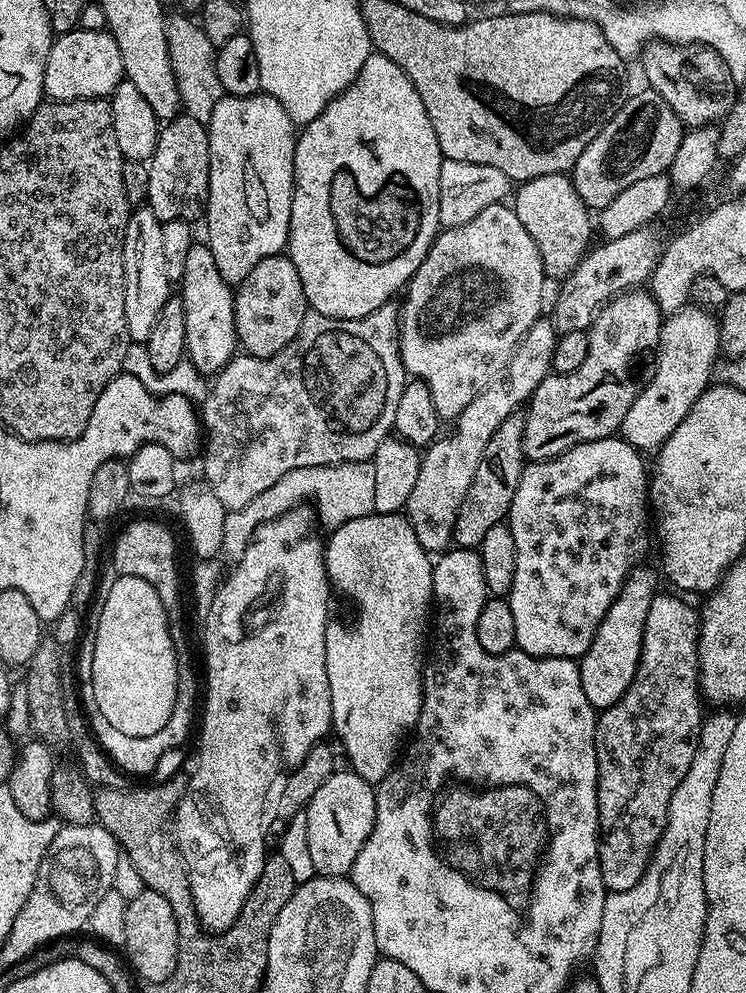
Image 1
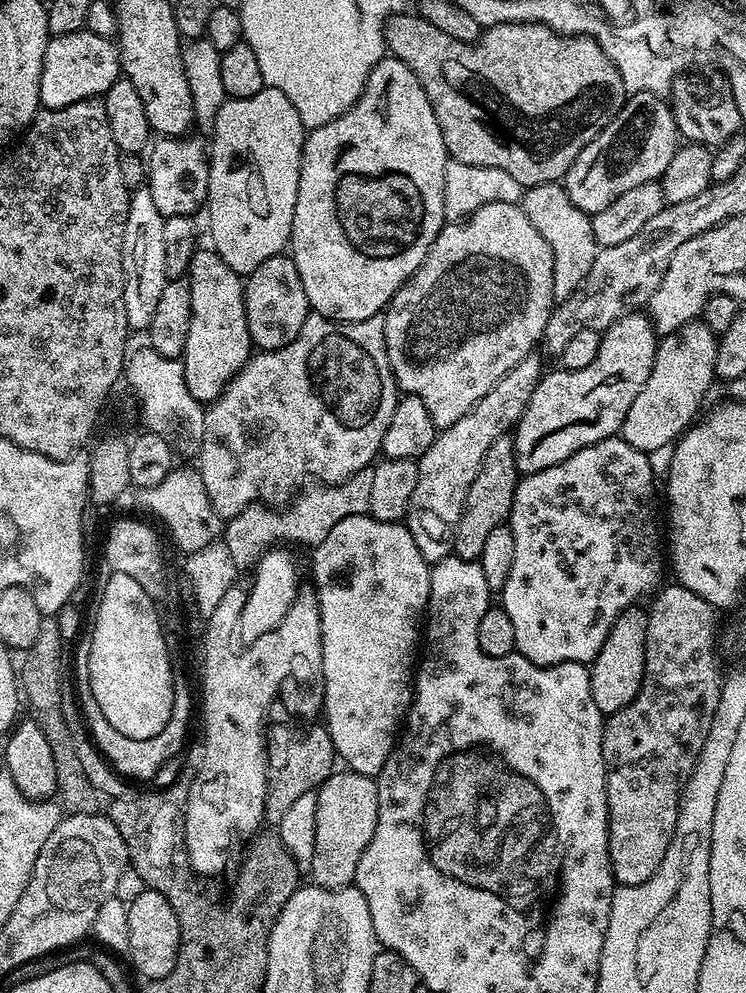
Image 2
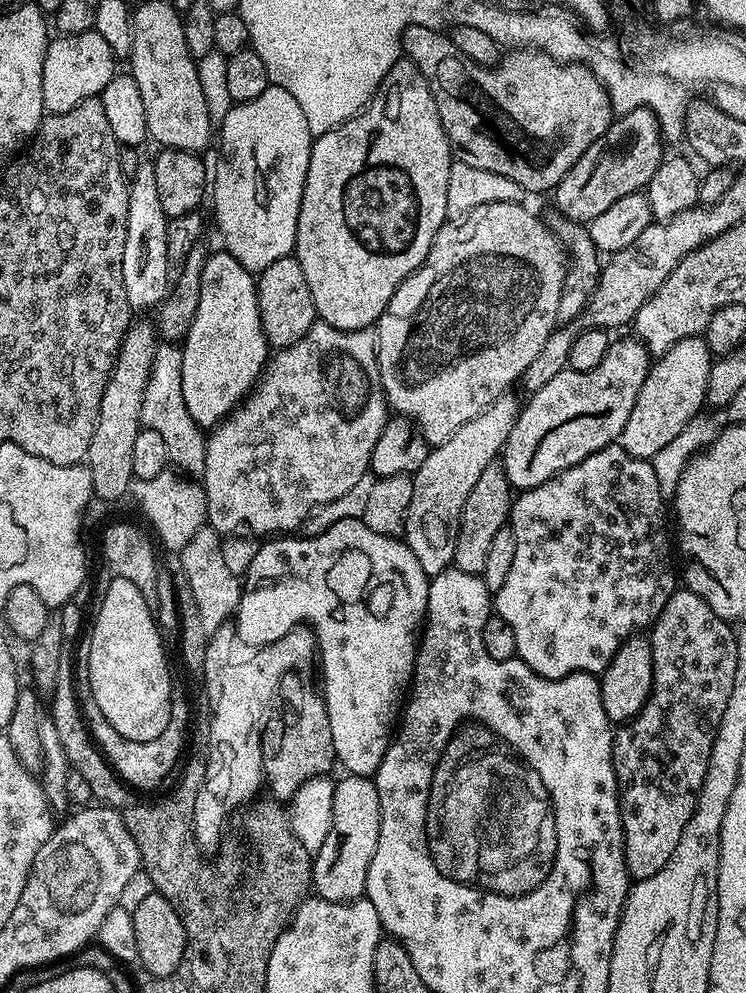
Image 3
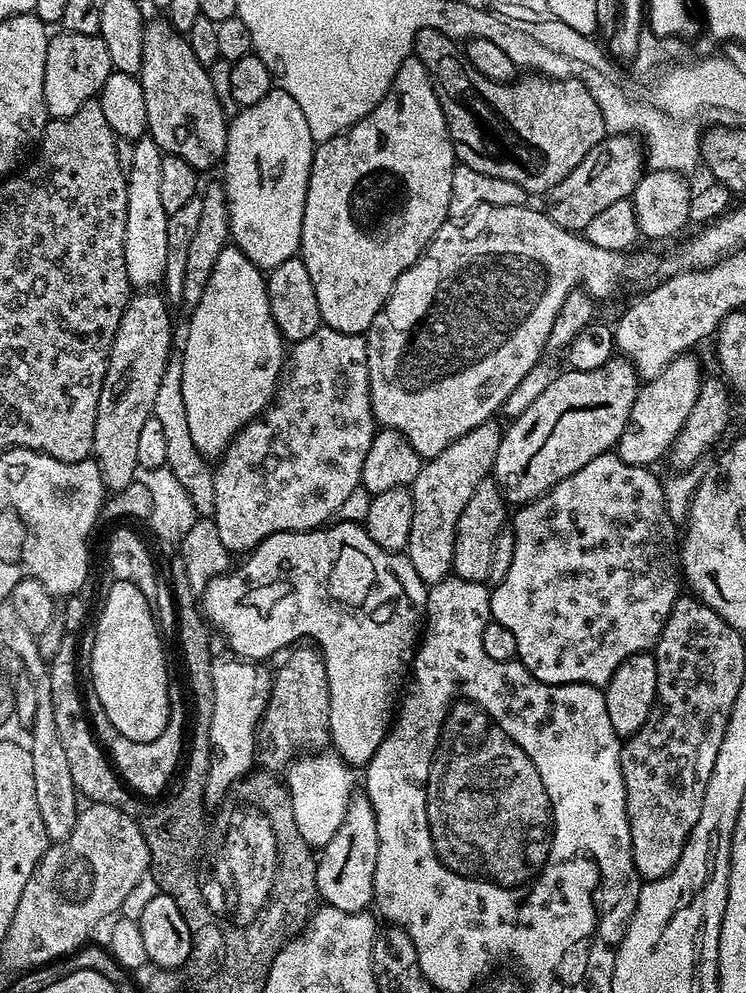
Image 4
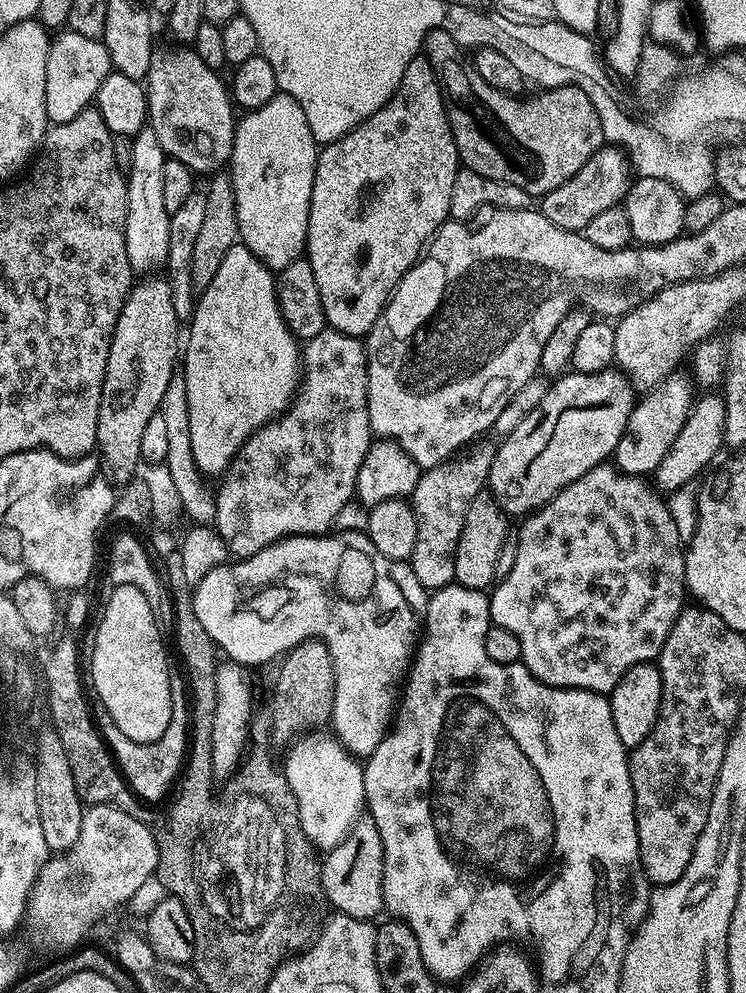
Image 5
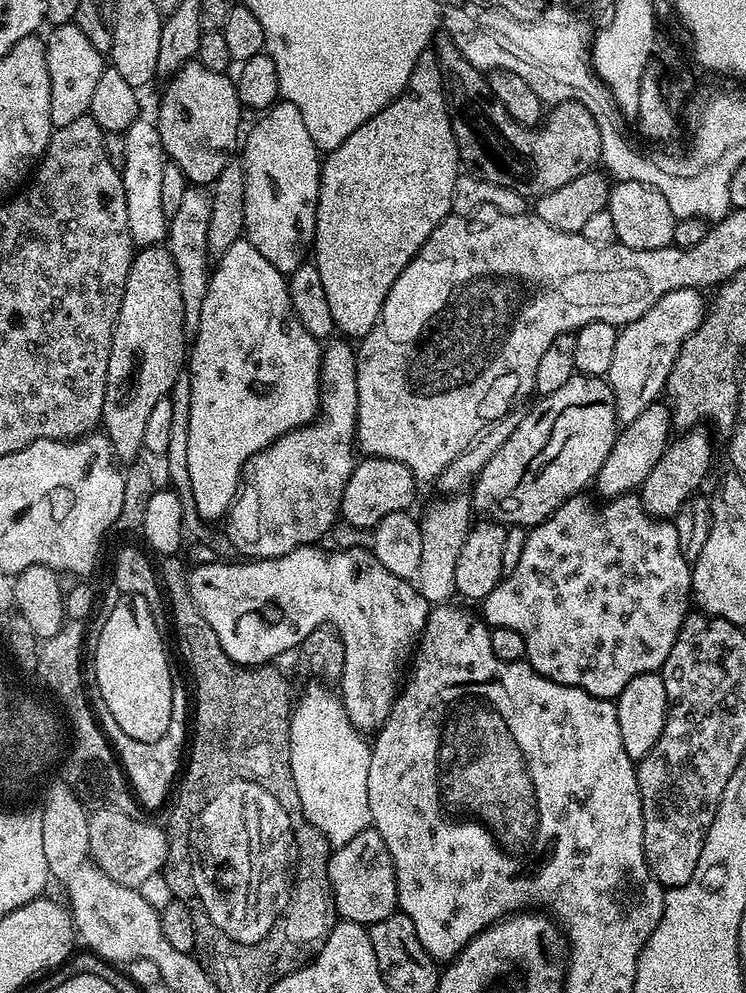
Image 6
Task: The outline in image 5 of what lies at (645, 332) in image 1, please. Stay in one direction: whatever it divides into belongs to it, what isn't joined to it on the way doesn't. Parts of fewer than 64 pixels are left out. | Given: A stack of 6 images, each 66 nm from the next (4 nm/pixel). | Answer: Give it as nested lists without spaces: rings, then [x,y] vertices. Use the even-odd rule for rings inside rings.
[[[615,367],[594,374],[572,370],[559,377],[549,387],[539,406],[530,410],[530,414],[522,418],[522,423],[501,439],[504,441],[500,449],[495,449],[486,485],[492,499],[512,518],[523,518],[550,502],[550,498],[570,486],[570,482],[578,482],[582,474],[594,470],[594,466],[605,463],[615,453],[622,434],[628,428],[633,403],[634,389],[627,377]]]

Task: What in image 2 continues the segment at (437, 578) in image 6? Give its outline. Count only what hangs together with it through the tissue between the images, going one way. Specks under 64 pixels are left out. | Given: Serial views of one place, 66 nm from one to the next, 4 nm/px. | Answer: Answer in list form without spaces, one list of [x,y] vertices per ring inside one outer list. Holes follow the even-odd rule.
[[[536,350],[526,358],[522,358],[522,362],[518,362],[514,370],[507,372],[471,410],[462,414],[462,418],[458,418],[454,426],[439,429],[430,450],[426,450],[426,454],[420,456],[416,466],[418,482],[414,485],[414,494],[410,494],[406,523],[414,538],[414,546],[418,546],[422,558],[428,561],[429,565],[437,564],[442,558],[453,555],[454,534],[462,518],[466,494],[470,494],[470,486],[474,478],[478,478],[478,466],[482,466],[482,458],[486,458],[486,450],[490,450],[490,446],[494,446],[498,438],[509,435],[520,423],[530,398],[534,398],[534,390],[540,385],[541,376],[545,375],[546,367],[544,368],[543,362],[545,363],[541,353]]]

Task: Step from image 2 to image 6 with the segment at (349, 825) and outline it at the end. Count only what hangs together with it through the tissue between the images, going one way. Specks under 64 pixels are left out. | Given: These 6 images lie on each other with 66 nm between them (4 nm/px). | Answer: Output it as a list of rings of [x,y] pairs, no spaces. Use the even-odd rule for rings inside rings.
[[[369,826],[364,828],[346,846],[335,849],[328,857],[328,887],[332,893],[335,911],[343,920],[355,924],[377,924],[397,911],[396,871],[386,850],[386,842]]]

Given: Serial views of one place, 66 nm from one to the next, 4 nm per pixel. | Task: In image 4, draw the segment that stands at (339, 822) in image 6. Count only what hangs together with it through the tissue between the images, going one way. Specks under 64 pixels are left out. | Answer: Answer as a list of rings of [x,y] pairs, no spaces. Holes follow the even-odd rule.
[[[328,750],[315,754],[305,754],[292,761],[286,769],[286,787],[294,810],[294,822],[298,825],[298,834],[306,838],[313,850],[322,850],[338,834],[338,826],[346,818],[348,803],[352,800],[353,769],[339,756]]]

